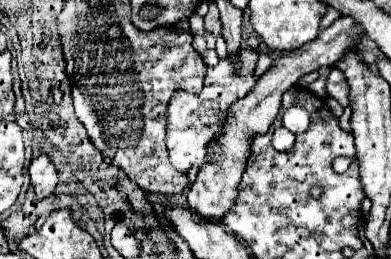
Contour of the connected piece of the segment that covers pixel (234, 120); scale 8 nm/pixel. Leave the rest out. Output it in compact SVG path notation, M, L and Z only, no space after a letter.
M342 16L342 18L334 20L332 26L328 26L316 40L302 46L298 52L290 52L290 54L274 58L274 64L258 80L258 84L244 98L236 100L230 106L230 110L226 114L226 124L222 124L222 130L210 140L208 154L206 154L208 162L200 166L196 182L190 186L190 192L188 192L190 210L194 210L206 218L214 218L214 220L222 218L230 210L230 206L234 204L236 194L238 194L236 188L244 174L246 160L250 158L250 152L252 152L250 150L252 138L268 132L268 128L272 126L272 122L276 120L276 116L280 112L282 94L288 88L292 88L304 74L314 72L322 66L336 64L348 48L352 48L360 42L360 32L362 32L362 26L358 22L354 22L348 16Z

